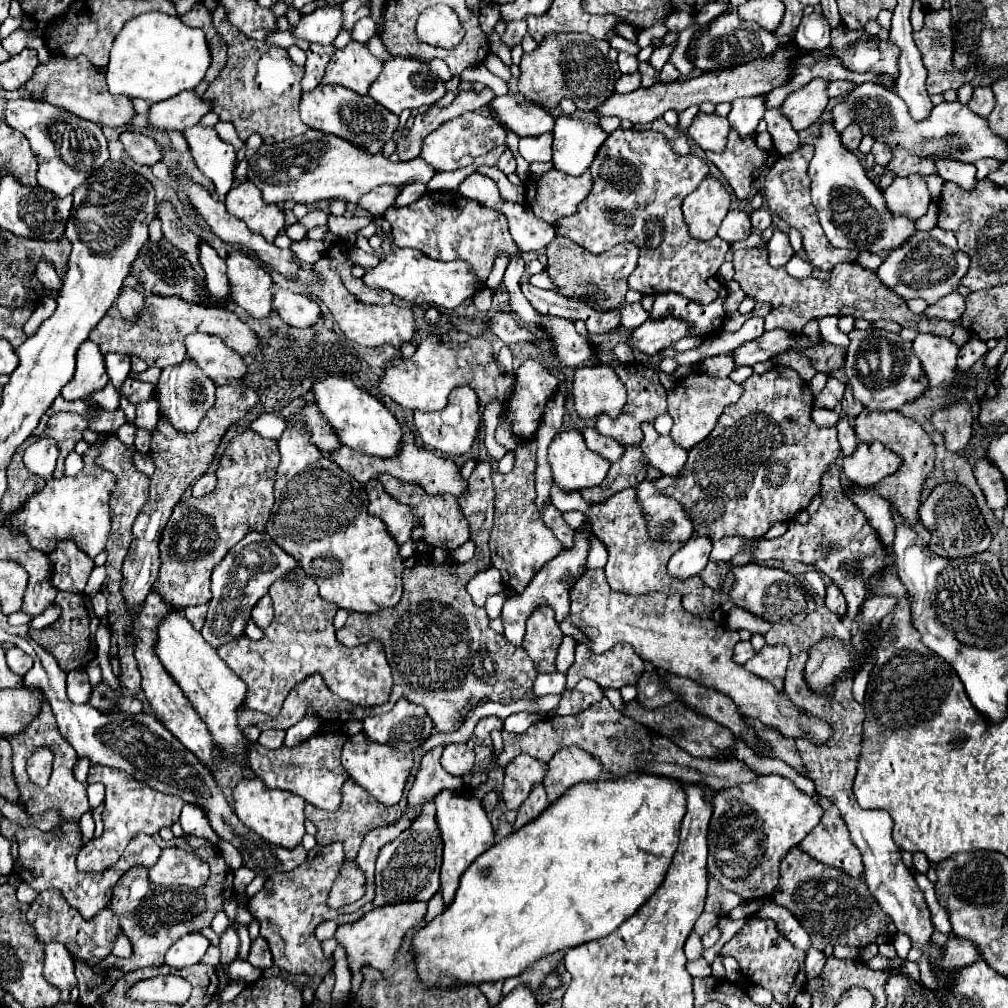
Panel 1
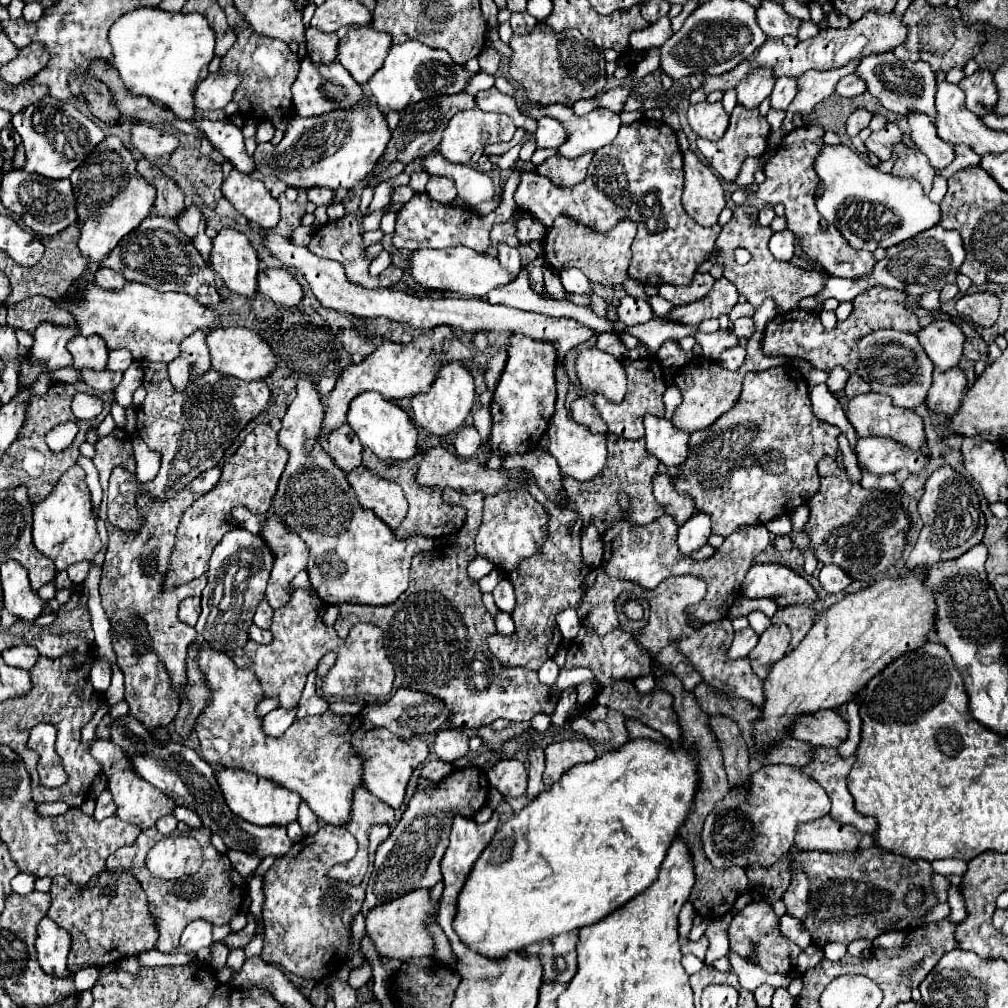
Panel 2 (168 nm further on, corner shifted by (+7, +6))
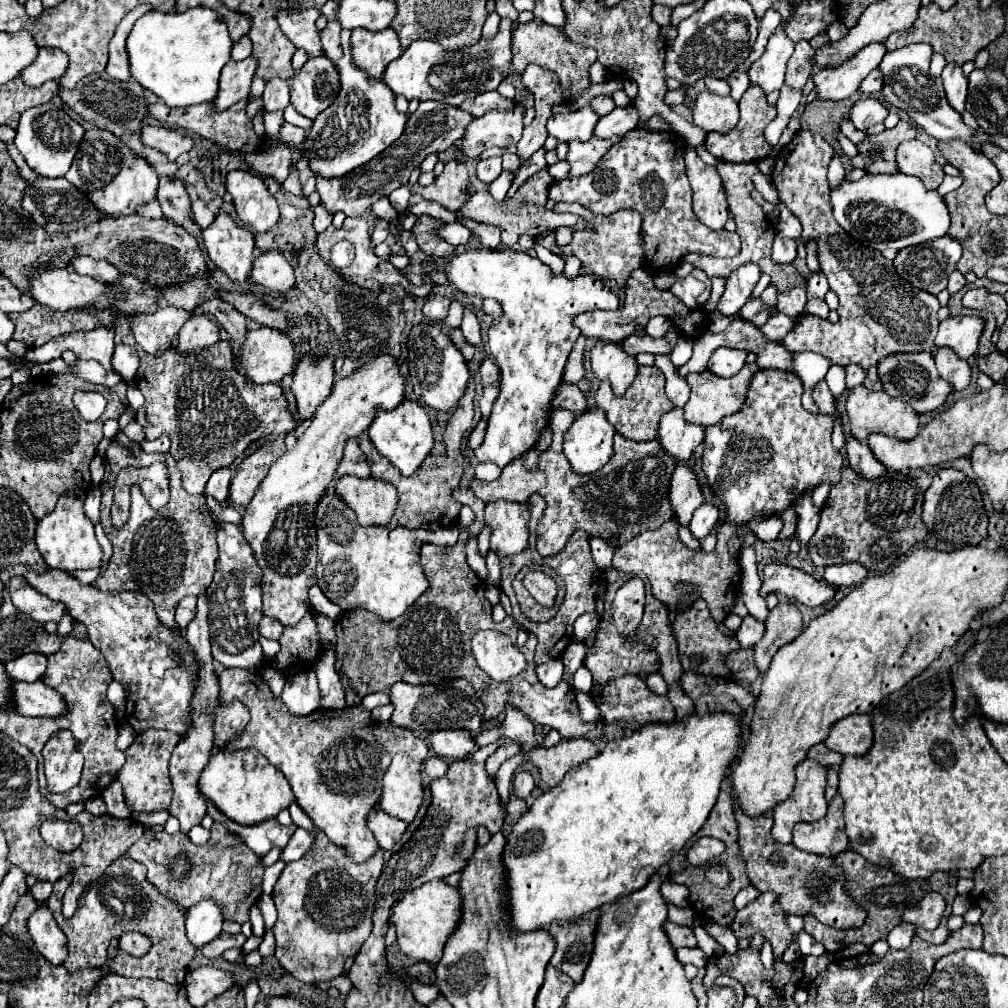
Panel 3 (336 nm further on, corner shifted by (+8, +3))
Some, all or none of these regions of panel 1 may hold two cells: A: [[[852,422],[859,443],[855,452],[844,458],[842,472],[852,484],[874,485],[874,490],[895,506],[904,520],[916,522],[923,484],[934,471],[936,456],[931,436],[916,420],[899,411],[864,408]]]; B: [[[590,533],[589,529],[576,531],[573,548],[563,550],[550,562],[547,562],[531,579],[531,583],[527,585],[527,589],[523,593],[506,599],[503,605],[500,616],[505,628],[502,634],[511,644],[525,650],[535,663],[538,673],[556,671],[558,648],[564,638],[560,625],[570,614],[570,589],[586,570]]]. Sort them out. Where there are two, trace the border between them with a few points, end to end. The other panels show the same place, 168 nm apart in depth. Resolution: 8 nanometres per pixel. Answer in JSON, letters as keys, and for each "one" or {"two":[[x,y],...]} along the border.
{"A":{"two":[[859,442],[877,440],[901,459],[901,465],[894,473],[874,485]]},"B":{"two":[[559,625],[555,620],[554,611],[548,605],[537,606],[526,620],[520,646]]}}

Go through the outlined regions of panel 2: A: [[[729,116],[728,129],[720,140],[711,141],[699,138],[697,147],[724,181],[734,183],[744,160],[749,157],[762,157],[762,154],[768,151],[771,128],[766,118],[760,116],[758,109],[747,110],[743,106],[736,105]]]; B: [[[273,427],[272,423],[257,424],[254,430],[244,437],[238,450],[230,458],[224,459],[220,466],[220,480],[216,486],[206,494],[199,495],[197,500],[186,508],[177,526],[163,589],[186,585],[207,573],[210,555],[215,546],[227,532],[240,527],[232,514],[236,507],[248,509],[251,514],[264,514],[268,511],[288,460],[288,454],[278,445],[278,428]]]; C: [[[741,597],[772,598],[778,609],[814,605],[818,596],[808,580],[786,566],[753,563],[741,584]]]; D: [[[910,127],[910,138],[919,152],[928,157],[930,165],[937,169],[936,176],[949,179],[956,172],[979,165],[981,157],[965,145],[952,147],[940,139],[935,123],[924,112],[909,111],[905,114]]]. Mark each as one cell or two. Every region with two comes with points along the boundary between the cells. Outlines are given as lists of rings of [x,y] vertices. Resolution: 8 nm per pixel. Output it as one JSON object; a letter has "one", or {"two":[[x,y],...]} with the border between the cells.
{"A":"one","B":"one","C":"one","D":{"two":[[953,147],[953,159],[945,167],[937,169]]}}

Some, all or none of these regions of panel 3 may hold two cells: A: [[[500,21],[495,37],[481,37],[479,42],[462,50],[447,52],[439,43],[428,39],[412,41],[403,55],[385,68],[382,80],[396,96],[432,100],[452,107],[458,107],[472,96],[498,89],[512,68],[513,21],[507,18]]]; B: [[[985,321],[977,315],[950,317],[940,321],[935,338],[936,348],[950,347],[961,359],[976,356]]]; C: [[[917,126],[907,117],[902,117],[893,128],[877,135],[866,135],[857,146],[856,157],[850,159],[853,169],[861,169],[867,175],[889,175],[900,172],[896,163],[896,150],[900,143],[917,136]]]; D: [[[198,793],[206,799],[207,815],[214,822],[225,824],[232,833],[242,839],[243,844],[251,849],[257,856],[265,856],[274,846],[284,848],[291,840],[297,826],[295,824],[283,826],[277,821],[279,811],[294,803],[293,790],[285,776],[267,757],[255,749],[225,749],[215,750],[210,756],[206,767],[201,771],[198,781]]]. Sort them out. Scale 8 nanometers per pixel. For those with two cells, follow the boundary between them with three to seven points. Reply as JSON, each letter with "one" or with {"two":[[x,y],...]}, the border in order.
{"A":"one","B":"one","C":"one","D":{"two":[[206,800],[227,818],[239,824],[257,825],[268,818],[276,818]]}}

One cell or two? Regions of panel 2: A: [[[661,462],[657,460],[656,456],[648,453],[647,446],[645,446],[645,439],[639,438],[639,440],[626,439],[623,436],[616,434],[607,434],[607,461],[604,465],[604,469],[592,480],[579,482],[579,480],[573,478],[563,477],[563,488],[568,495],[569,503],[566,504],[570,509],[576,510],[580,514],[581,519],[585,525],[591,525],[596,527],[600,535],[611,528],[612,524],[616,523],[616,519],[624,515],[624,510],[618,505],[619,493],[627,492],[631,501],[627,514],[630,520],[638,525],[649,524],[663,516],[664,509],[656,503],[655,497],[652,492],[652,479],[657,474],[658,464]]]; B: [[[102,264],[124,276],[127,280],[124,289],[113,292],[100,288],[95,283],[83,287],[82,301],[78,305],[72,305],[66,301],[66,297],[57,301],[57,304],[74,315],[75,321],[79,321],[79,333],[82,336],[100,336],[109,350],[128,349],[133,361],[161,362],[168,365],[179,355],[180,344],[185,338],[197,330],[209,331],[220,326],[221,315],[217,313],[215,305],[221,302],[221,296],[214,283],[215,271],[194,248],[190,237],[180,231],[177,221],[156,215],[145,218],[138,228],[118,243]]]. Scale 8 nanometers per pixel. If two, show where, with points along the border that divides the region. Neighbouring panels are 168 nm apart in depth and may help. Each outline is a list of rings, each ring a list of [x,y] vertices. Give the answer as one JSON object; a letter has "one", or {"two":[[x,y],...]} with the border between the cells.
{"A":"one","B":{"two":[[127,281],[139,281],[159,291],[172,290],[188,293],[202,303],[214,307]]}}

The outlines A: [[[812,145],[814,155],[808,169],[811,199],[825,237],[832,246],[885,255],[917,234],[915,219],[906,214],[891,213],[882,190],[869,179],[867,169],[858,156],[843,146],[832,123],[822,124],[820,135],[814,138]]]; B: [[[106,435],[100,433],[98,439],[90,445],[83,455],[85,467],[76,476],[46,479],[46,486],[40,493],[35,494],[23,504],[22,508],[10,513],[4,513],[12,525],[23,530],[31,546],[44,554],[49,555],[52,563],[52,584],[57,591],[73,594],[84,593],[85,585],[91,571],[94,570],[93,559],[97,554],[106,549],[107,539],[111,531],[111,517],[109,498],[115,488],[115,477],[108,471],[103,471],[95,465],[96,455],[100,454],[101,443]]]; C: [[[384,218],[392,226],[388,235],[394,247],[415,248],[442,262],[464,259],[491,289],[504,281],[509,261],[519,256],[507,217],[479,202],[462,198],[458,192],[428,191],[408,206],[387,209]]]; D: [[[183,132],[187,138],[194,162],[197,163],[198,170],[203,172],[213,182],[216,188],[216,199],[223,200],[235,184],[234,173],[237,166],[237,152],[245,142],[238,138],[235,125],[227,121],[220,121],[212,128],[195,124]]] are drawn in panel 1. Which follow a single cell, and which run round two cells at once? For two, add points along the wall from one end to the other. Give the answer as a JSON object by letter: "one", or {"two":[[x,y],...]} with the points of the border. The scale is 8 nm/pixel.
{"A":"one","B":{"two":[[50,555],[61,541],[70,539],[91,559]]},"C":{"two":[[512,256],[505,250],[501,250],[494,258],[486,280]]},"D":{"two":[[214,127],[216,133],[237,151]]}}

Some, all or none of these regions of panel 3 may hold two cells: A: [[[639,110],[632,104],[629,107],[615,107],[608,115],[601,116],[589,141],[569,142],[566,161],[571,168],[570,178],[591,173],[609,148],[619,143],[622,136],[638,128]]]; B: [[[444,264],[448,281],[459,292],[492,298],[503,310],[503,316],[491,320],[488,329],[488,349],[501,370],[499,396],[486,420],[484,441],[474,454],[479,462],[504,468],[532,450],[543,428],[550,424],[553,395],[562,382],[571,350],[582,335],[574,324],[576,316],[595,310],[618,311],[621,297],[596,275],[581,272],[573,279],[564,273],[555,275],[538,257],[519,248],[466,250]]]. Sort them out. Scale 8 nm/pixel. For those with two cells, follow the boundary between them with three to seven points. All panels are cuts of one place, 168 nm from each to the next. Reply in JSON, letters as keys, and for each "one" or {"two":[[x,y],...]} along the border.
{"A":{"two":[[594,136],[603,138],[614,135],[621,136]]},"B":"one"}

